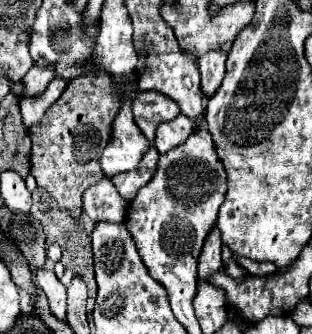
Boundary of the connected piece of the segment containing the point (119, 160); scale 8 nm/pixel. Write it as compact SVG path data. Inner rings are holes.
M124 99L124 107L120 109L116 121L112 139L108 143L108 149L104 149L100 165L108 177L114 177L118 173L126 173L138 167L144 153L150 149L150 141L140 133L138 125L132 117L132 101Z

